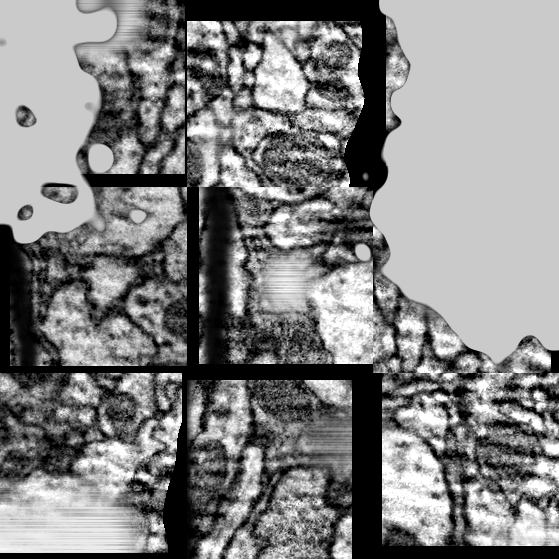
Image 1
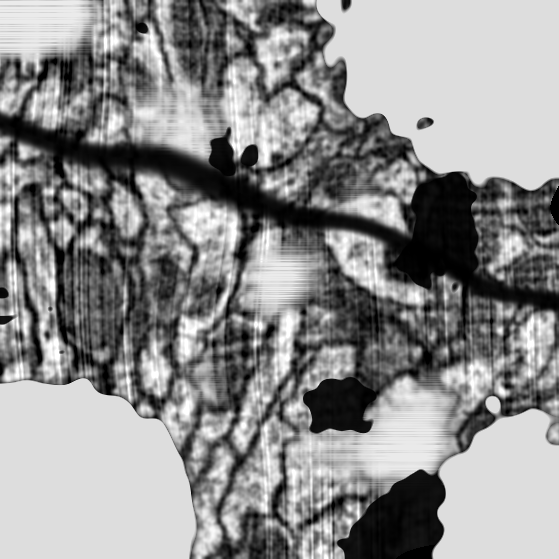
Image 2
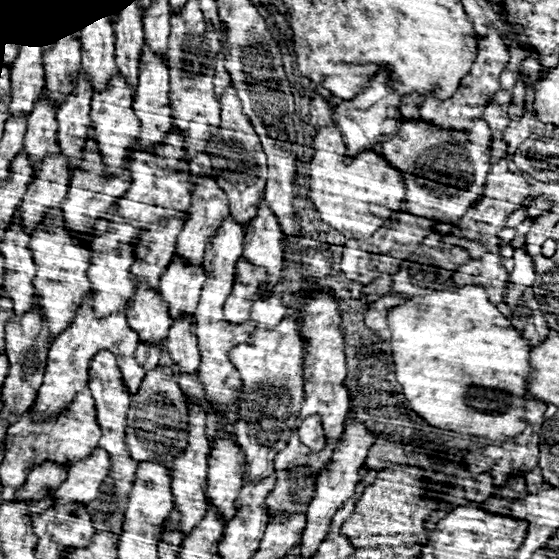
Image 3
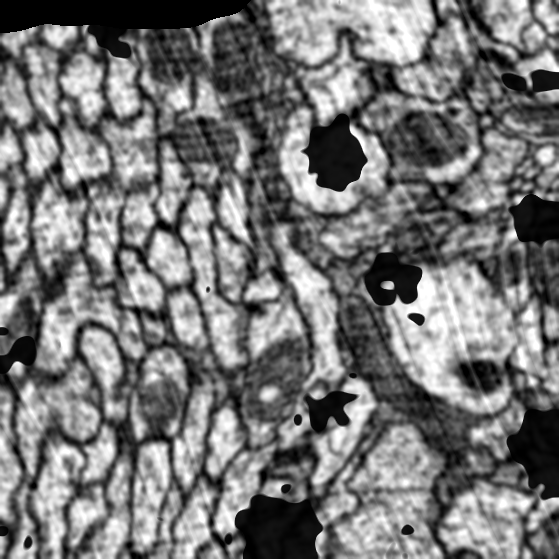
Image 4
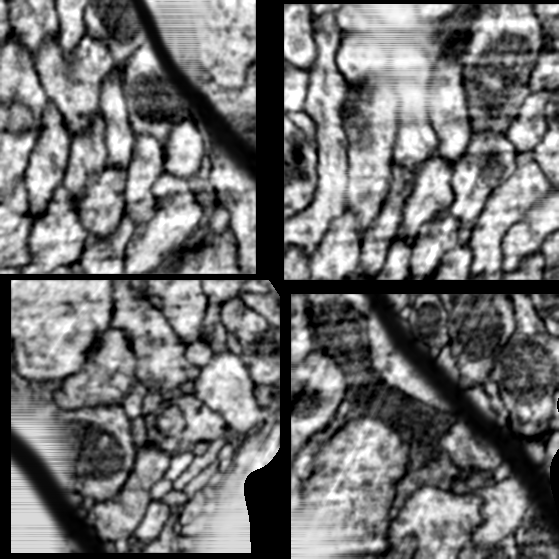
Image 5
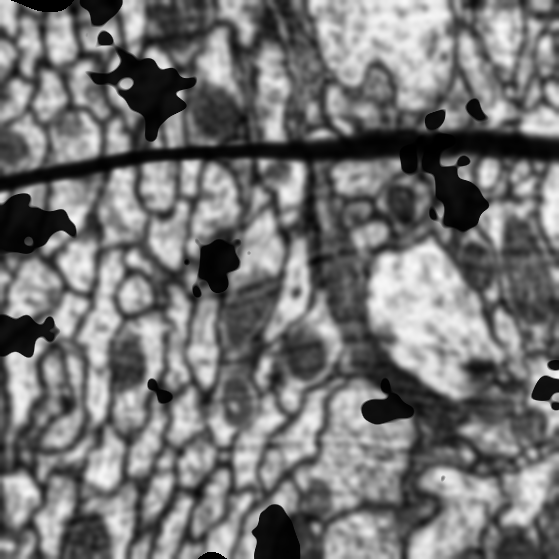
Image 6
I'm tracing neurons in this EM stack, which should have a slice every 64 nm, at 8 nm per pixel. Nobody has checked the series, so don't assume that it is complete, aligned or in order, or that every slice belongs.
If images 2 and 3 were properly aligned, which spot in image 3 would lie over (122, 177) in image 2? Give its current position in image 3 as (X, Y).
(183, 327)

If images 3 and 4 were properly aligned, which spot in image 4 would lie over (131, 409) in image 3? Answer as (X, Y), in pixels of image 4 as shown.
(134, 391)

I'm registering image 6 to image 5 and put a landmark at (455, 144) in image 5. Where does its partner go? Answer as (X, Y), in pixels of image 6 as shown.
(207, 389)

